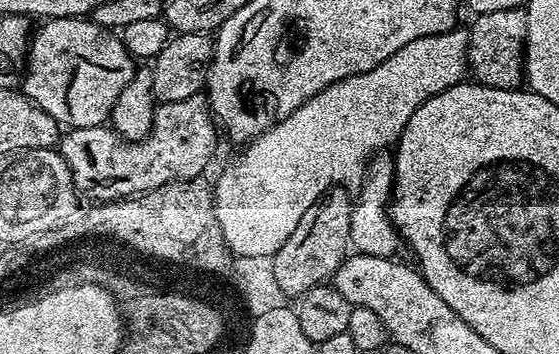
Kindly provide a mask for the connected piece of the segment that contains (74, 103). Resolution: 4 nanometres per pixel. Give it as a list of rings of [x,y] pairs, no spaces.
[[[87,16],[49,18],[40,26],[43,27],[40,30],[38,27],[29,39],[27,65],[21,79],[22,93],[33,104],[49,112],[60,127],[76,130],[104,125],[110,119],[113,104],[117,104],[117,96],[121,96],[121,88],[133,80],[137,69],[136,59],[125,48],[122,37],[116,31],[98,26]]]

